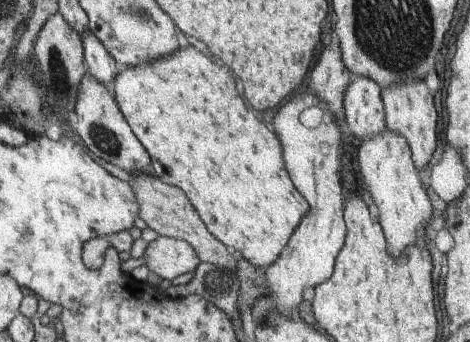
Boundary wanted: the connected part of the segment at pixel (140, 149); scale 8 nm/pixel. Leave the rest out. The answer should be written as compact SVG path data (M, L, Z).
M87 72L82 80L76 104L77 123L75 131L82 138L83 144L95 156L124 169L132 176L141 172L152 172L152 158L142 141L135 136L134 129L127 122L127 117L119 108L115 95L110 88Z

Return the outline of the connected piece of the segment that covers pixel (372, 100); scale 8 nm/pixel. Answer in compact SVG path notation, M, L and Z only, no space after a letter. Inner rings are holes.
M357 75L352 78L345 100L345 122L351 136L359 142L371 139L383 130L382 98L379 85L371 78Z

